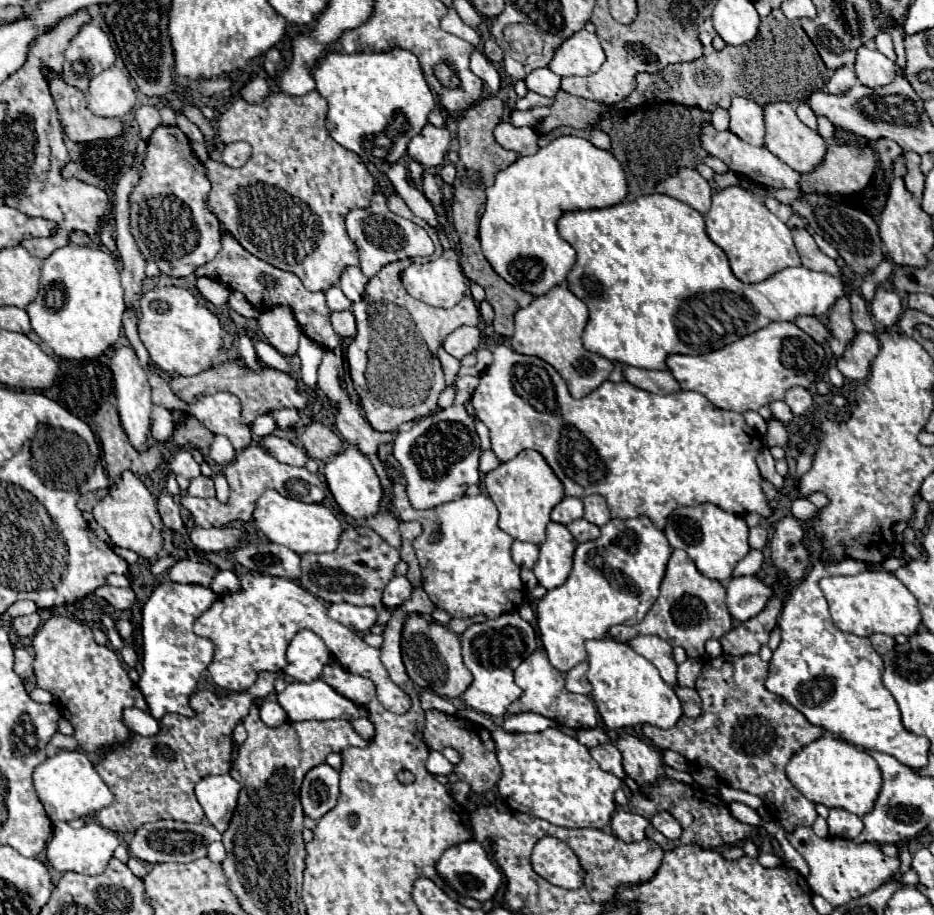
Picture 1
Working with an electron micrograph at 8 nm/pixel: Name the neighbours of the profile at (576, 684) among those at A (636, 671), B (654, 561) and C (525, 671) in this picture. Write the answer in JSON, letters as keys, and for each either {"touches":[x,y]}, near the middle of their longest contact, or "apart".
{"A":{"touches":[586,677]},"B":{"touches":[574,666]},"C":{"touches":[572,691]}}

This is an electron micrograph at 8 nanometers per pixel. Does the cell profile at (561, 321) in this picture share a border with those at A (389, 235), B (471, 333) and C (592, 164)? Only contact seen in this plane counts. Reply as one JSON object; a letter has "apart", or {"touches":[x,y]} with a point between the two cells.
{"A":"apart","B":"apart","C":{"touches":[549,289]}}

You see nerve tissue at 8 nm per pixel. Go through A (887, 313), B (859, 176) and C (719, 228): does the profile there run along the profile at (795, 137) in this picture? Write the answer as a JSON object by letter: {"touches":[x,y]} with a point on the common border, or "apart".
{"A":"apart","B":{"touches":[819,163]},"C":"apart"}

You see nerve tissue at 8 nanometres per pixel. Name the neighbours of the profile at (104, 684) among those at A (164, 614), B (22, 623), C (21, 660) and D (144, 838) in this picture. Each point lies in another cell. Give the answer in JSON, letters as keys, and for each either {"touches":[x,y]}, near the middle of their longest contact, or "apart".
{"A":{"touches":[142,695]},"B":{"touches":[38,628]},"C":{"touches":[33,661]},"D":"apart"}

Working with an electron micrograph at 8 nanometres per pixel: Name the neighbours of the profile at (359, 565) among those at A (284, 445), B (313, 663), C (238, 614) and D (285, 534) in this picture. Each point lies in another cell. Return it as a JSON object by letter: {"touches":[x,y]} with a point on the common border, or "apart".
{"A":"apart","B":"apart","C":{"touches":[312,593]},"D":{"touches":[325,551]}}

